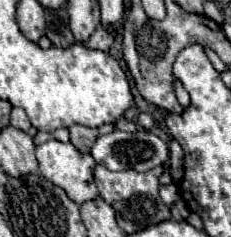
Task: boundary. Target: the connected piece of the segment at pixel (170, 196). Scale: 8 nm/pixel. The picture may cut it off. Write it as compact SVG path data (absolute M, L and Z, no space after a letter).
M174 183L167 186L160 186L160 197L165 201L165 205L169 205L169 207L173 207L173 203L177 201L177 199L181 198L179 188Z

